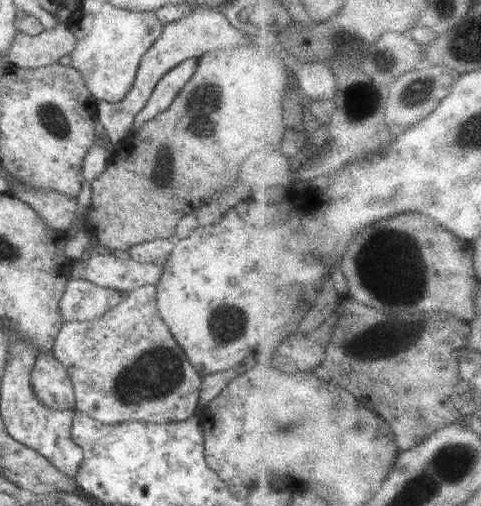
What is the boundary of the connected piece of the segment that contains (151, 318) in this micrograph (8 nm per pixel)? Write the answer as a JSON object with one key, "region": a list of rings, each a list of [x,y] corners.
{"region":[[[143,286],[130,291],[100,318],[62,324],[52,352],[71,378],[74,410],[102,424],[182,422],[198,414],[201,409],[199,390],[202,378],[161,319],[156,304],[156,286]]]}

